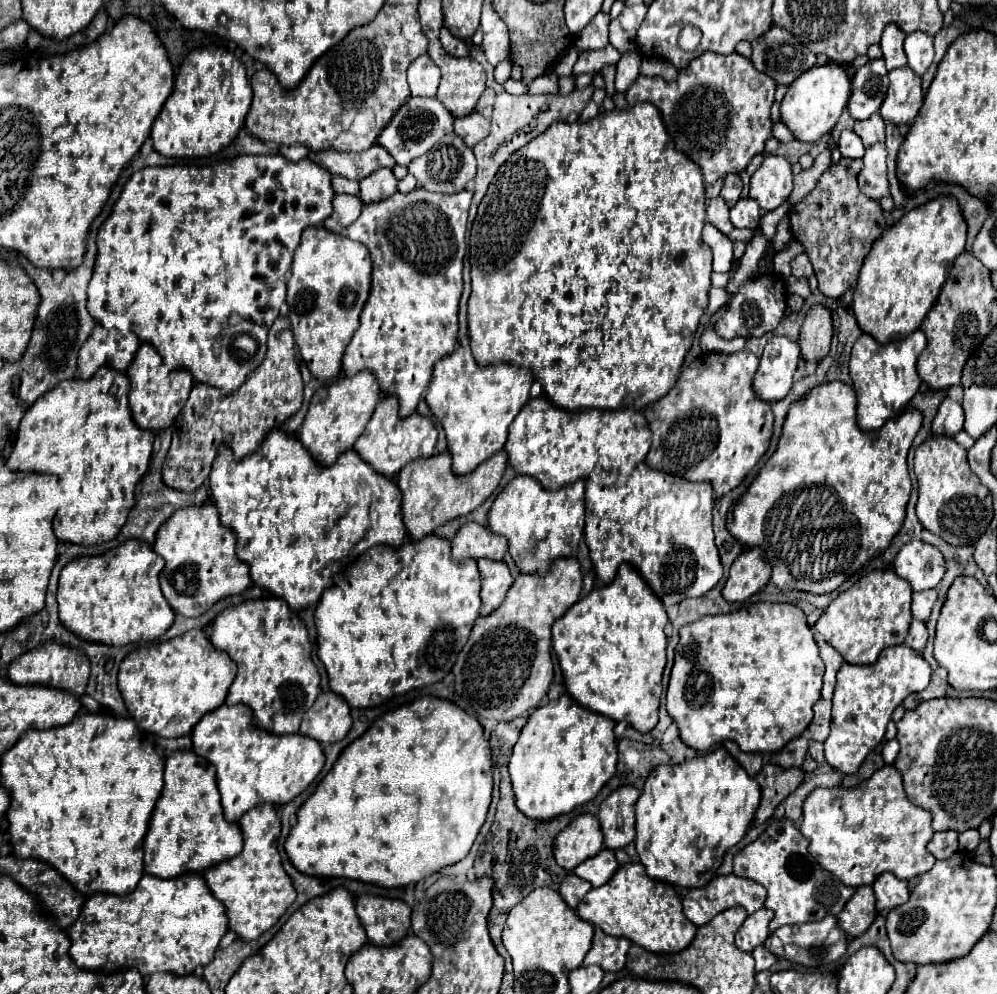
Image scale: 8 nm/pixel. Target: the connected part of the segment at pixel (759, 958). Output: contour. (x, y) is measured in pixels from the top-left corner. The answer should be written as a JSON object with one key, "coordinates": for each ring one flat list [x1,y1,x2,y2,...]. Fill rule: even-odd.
{"coordinates":[[756,946,756,948,752,950,752,956,754,956,754,960,756,960,756,972,768,970,768,968,778,960,766,946]]}

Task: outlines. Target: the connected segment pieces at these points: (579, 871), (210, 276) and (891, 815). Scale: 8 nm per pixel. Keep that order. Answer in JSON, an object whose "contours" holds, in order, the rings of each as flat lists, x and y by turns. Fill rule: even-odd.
{"contours":[[[602,848,596,856,584,860,580,866,576,866,572,870,572,874,588,880,594,888,598,888,612,878,616,868,618,868,618,862,614,858,614,852,608,848]],[[242,154,242,156,222,160,214,166,172,164,172,166,148,166,148,168,136,170,130,176,130,180,126,182,118,202,114,204,112,214,108,216,108,220,98,230,98,238,96,238,98,256,96,256,94,276,92,276,90,286,88,286,88,312,100,324,104,324,106,330,118,332,118,334,130,338,130,346,134,346,136,338,142,342,150,342,158,350,158,354,162,356,164,364,170,370,186,368,194,376,194,382,212,384,212,386,220,388,222,394,234,392,244,384,246,376,252,370,256,370,256,366,260,366,260,362,264,360,268,330,274,324,274,320,278,318,282,304,286,300,286,282,288,282,294,250,300,242,300,234,306,226,318,226,330,216,332,196,334,196,334,190,330,184,330,172,328,170,316,166,308,158,304,158,300,162,290,162,280,154,262,154,262,156],[240,334,248,334,256,340,258,350,254,354,248,354,244,350,234,348,234,340]],[[894,766,876,770,872,778,854,788,812,790,804,802,800,832,808,838,810,854,820,868,852,888,872,884,882,872,892,872,898,880,912,880,936,862,926,848,934,834,930,814,906,798,900,772]]]}

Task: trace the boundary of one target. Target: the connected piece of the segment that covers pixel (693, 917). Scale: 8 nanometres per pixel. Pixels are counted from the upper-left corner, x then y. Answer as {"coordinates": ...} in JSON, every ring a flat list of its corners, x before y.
{"coordinates":[[728,874,728,876,716,876,706,888,692,888,684,896,682,906,684,906,684,916,692,924,702,926,702,924,708,924,716,914,720,914,720,912,724,912,726,908,732,908,732,906,742,906,742,908,746,908,748,914,752,914,752,912,756,912,764,906,764,898,766,898,766,890,758,882]]}

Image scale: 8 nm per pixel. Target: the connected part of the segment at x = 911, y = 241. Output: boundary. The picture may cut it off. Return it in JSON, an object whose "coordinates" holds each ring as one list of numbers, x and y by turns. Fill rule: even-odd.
{"coordinates":[[938,196,908,214,900,218,900,222,892,228,886,228,884,234,876,240,872,246,870,254,866,256,858,284,854,288,854,300,852,300,852,310,858,320,858,326,862,332,872,334,880,344,882,342,892,342,906,338,908,334,916,332,928,314,930,306,936,302,952,266,954,260,964,252,966,248,966,236,968,236,968,224,962,216,962,210,958,206,958,200,954,196]]}

